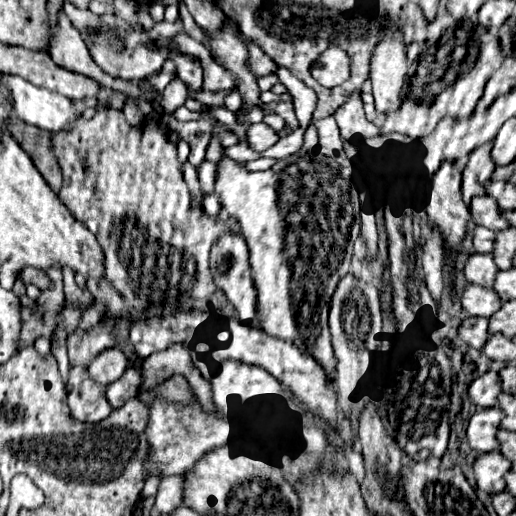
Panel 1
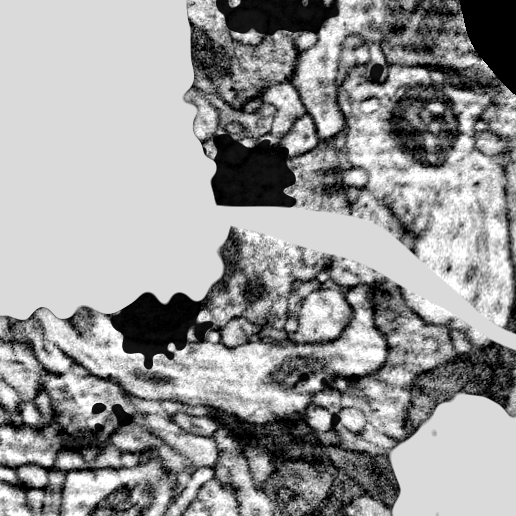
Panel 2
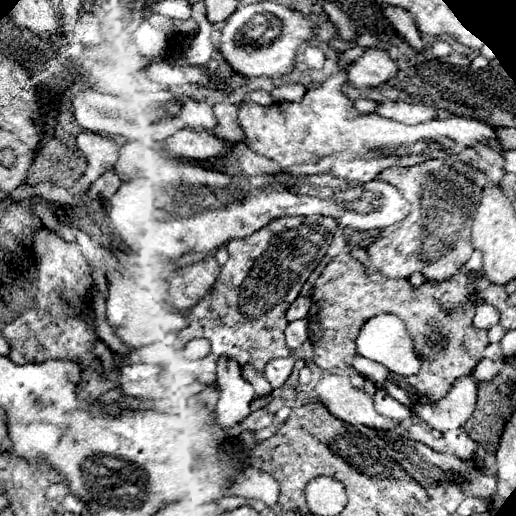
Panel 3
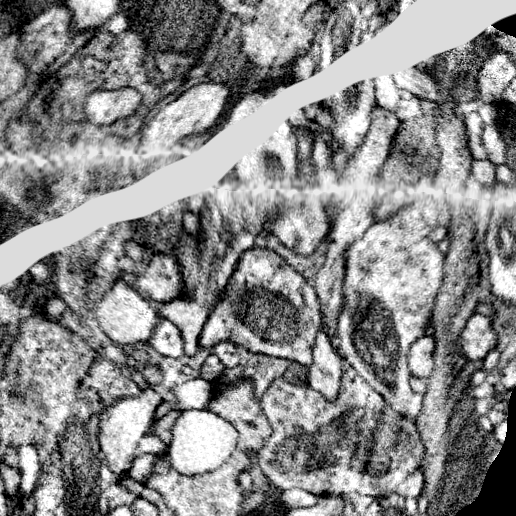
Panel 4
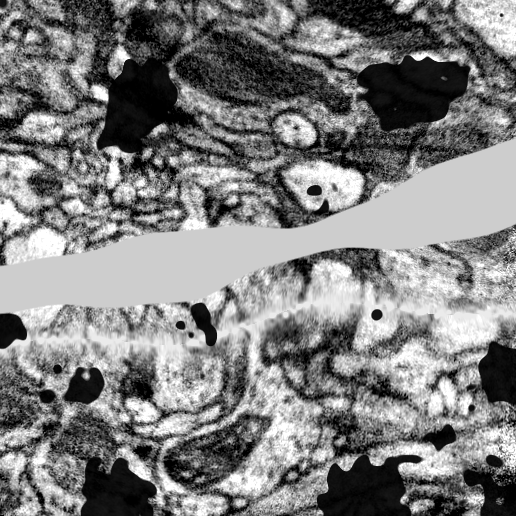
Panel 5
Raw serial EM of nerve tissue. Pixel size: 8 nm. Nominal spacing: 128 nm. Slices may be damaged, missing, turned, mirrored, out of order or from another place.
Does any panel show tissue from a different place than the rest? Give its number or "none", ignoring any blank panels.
1

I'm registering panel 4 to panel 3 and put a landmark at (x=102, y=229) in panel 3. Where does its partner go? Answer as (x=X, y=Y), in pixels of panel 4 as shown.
(x=230, y=90)

